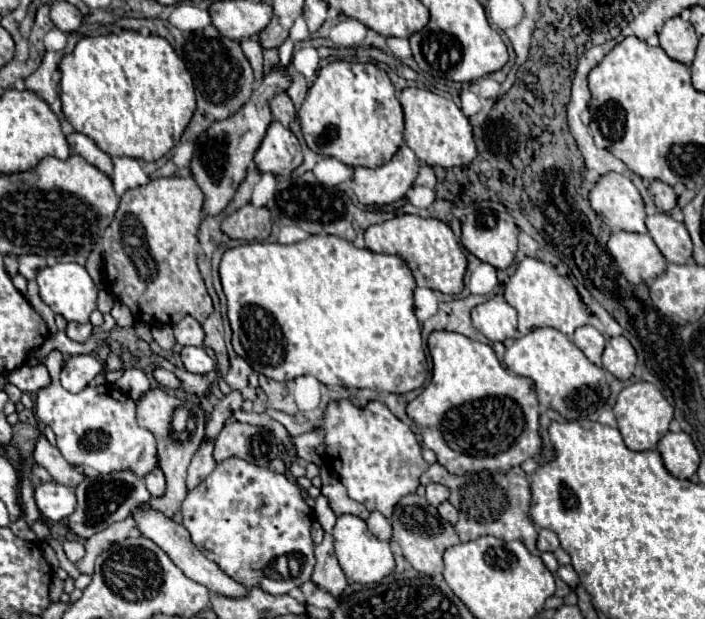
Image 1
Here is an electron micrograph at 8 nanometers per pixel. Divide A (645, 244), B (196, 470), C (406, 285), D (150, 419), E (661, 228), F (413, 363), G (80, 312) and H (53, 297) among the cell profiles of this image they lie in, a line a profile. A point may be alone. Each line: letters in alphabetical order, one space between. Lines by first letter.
A
B
C F
D
E
G H

